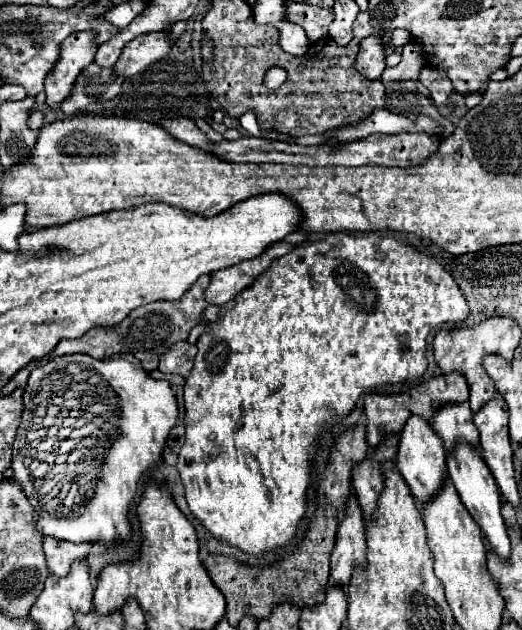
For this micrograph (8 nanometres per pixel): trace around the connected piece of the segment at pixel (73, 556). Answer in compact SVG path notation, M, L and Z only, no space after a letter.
M57 538L43 540L47 568L55 576L67 576L71 564L77 560L85 560L85 556L89 556L89 550L91 546L75 546L71 542L59 542Z

